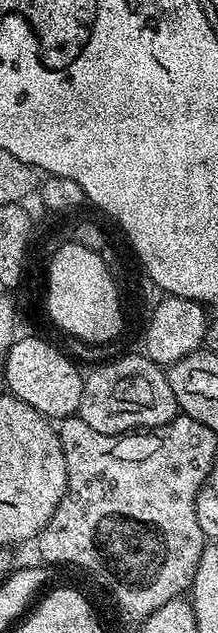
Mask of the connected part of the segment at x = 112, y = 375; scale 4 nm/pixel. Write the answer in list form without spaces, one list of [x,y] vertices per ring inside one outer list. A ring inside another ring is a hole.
[[[144,353],[125,354],[122,358],[115,359],[114,362],[105,362],[102,366],[95,367],[90,374],[86,373],[84,379],[83,396],[79,400],[76,417],[81,418],[83,424],[95,428],[95,432],[103,432],[104,434],[141,432],[146,428],[165,426],[171,419],[178,417],[175,392],[171,392],[168,373],[156,362],[145,357]]]

